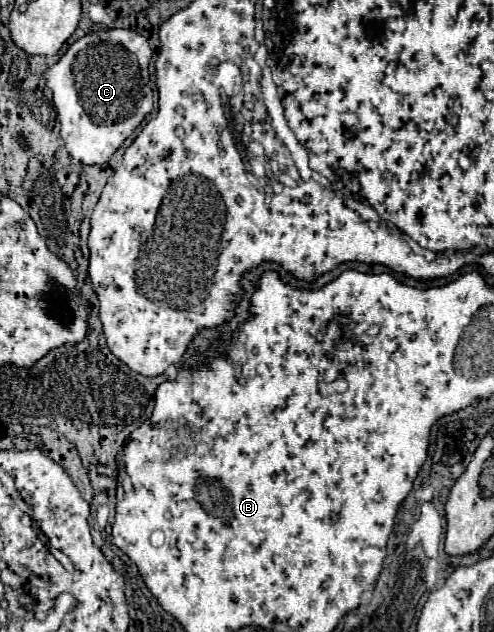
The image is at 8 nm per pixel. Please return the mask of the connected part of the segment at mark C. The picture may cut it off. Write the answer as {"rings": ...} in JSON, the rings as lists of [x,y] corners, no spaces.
{"rings":[[[131,29],[93,31],[77,39],[45,73],[61,121],[61,139],[69,155],[83,165],[103,165],[153,109],[149,87],[151,47]]]}

